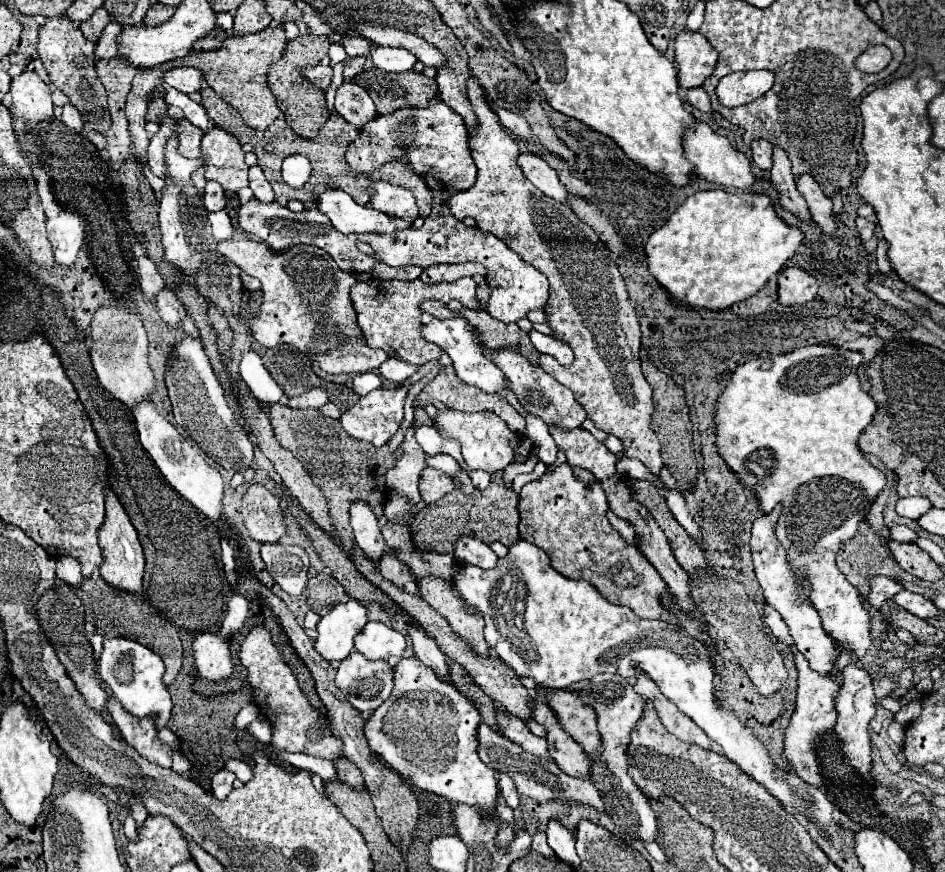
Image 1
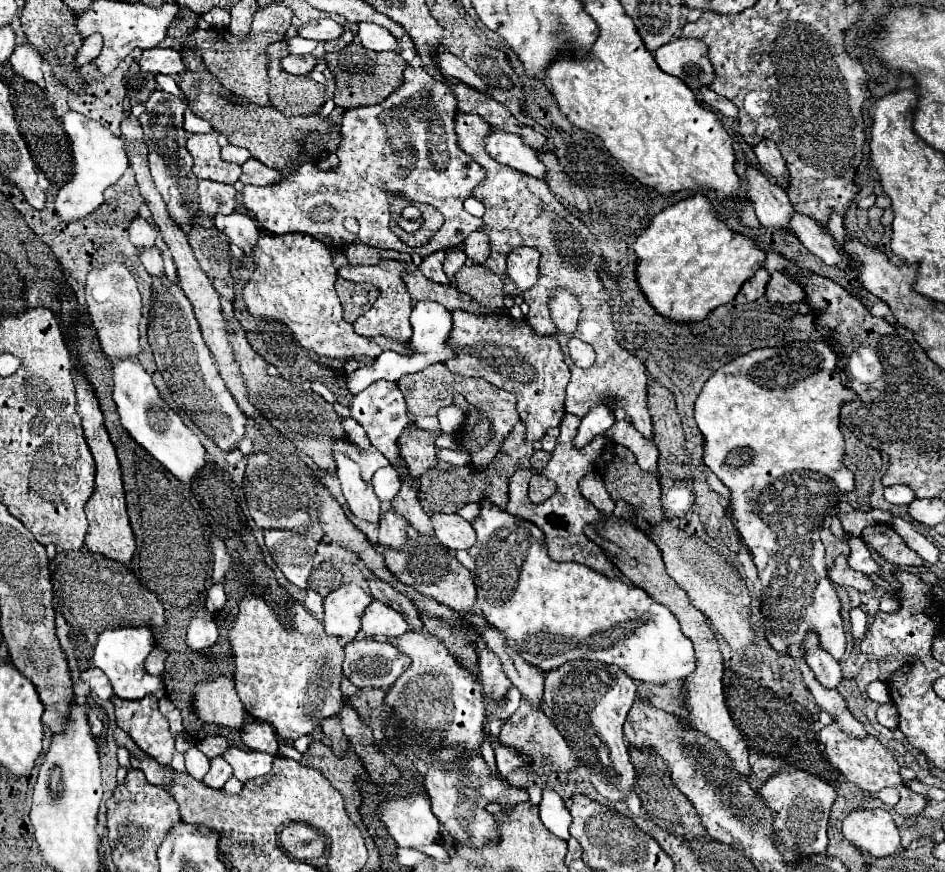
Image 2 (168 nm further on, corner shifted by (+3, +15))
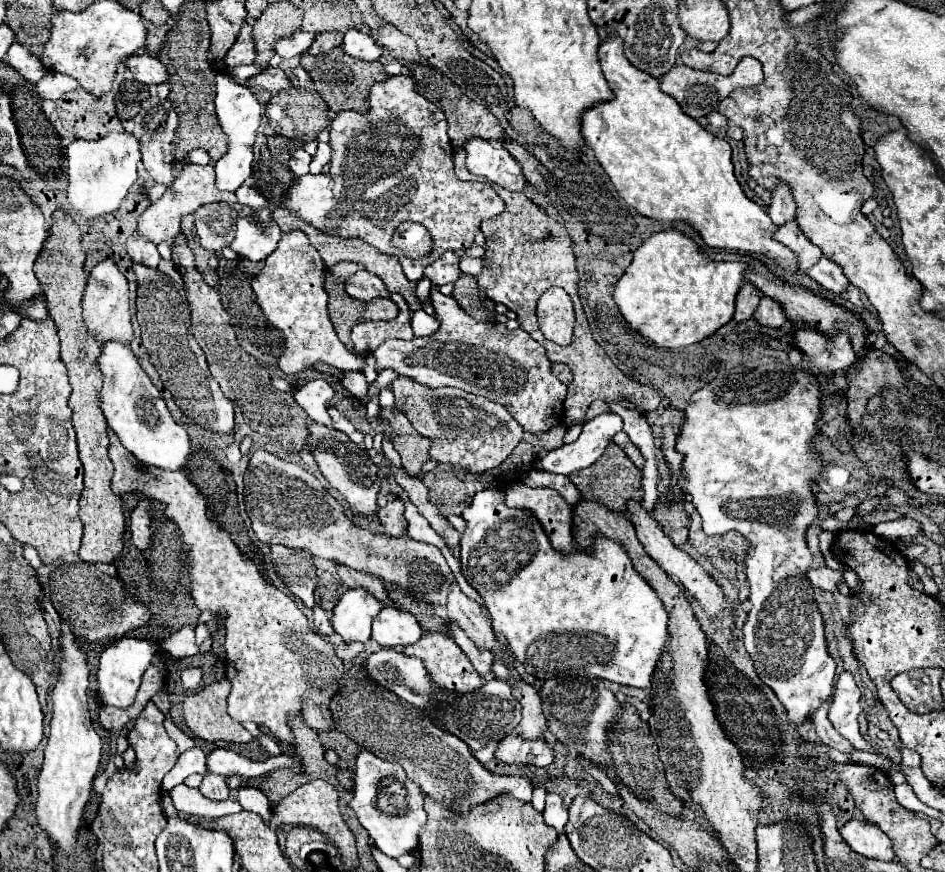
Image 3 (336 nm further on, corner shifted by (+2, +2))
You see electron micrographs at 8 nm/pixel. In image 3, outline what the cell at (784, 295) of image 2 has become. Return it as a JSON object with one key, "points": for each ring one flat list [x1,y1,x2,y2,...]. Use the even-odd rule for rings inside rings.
{"points":[[765,296,761,298,761,304,757,306,753,318,755,318,755,322,759,322,761,326,767,326,767,328,781,328,787,322,783,308,775,300,765,298]]}

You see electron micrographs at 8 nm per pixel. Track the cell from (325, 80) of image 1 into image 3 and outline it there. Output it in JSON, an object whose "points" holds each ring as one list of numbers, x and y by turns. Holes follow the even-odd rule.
{"points":[[265,68,263,72,259,72,257,76,249,78,243,82,251,92,259,92,259,90,267,90,271,96,277,94,279,90,291,88,291,80,285,76,285,72,281,68]]}

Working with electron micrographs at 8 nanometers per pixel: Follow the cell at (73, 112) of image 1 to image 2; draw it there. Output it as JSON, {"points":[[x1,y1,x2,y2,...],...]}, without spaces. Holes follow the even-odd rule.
{"points":[[66,111,62,115,64,131,72,145,72,157,74,157,74,177,62,185,62,189,56,195,56,213,62,223,74,223,86,215,90,215,96,207,104,201,104,189,108,185,114,185,118,177,128,167,128,157,124,151,124,139,116,137,108,129,104,129,98,121,92,121,76,111]]}

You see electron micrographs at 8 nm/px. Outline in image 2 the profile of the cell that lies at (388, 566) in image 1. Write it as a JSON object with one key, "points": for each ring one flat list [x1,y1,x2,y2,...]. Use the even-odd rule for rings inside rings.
{"points":[[386,509,384,515,380,517,378,529,380,529,380,533,378,533,378,545,402,551,402,547,406,545,406,539,408,539,408,535,406,535,408,521,402,515,398,515,392,509]]}

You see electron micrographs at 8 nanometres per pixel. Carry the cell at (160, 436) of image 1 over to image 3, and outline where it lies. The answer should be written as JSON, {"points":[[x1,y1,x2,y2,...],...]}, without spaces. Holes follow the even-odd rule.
{"points":[[103,342,101,374,103,386,99,390,99,408,103,416,109,418,109,428,115,432,121,444,145,464,155,464,163,470,181,470,191,452,187,430,173,420,161,392,139,366,131,348,119,342]]}

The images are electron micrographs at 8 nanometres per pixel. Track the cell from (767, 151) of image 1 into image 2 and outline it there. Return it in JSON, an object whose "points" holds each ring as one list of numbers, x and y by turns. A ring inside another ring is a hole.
{"points":[[762,139,758,145,752,147,756,157,758,157,758,163,762,165,762,169,766,169,778,183,782,183,788,175,788,169,786,169,786,163,780,155,780,149,776,147,774,141,770,139]]}

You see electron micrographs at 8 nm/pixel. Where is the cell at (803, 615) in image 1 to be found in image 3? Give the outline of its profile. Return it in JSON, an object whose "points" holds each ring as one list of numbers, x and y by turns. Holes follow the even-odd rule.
{"points":[[829,700,827,702,823,702,823,706,815,712,815,716,813,716,813,726,815,726,815,732,817,732,817,736,827,744,827,746,831,746,831,748,835,748,835,750,839,750,839,752,845,752,845,754,851,754,855,748,851,746,851,742,849,740,845,740,833,726,831,726,831,722,827,720,827,712,829,712]]}

